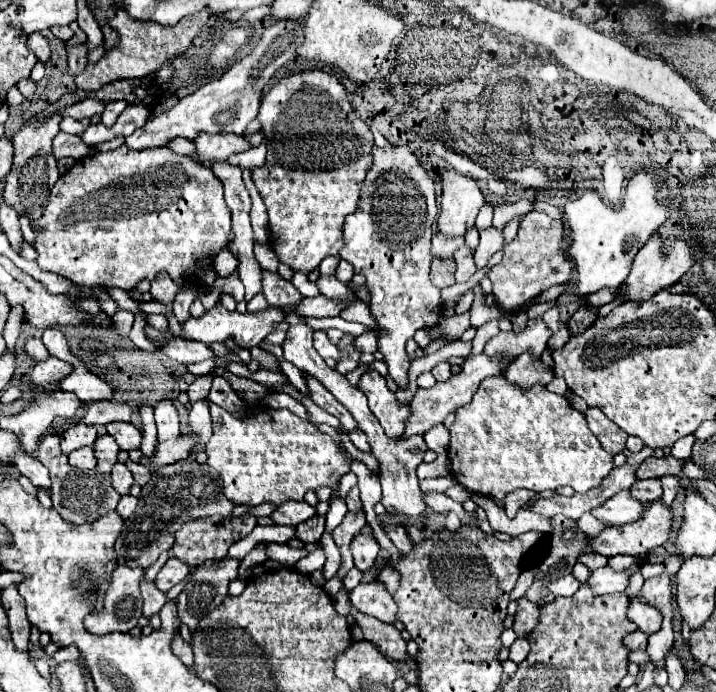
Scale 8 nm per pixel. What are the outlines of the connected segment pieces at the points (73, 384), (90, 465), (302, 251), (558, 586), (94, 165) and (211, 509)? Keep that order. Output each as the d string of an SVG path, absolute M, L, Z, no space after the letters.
M74 354L70 358L70 364L74 366L74 372L60 382L62 390L74 392L84 404L90 404L94 400L112 400L114 390L102 378L92 374Z
M84 446L84 448L78 448L74 452L68 454L68 460L72 466L76 468L88 468L88 470L94 470L94 448L92 446Z
M322 70L284 76L262 100L256 120L264 132L268 156L266 164L252 172L252 180L268 210L270 246L278 260L288 264L294 272L310 274L326 256L336 256L342 248L344 220L358 206L360 184L372 164L370 152L374 148L374 136L354 114L340 80Z
M570 574L562 576L560 580L556 580L556 582L550 584L550 592L554 596L572 596L578 588L580 588L580 582L574 576L570 576Z
M120 146L82 158L72 170L60 176L52 188L44 216L34 224L46 228L46 234L36 236L34 242L38 266L62 274L80 286L132 290L138 282L154 282L160 272L166 272L176 286L190 282L200 288L212 288L218 278L212 268L214 256L226 248L230 236L230 208L226 208L222 182L208 166L188 156L178 156L168 148L130 150L128 146Z
M192 458L168 464L152 474L150 482L142 486L142 494L138 498L138 508L134 516L124 522L122 534L116 540L118 562L128 566L144 566L148 568L158 560L162 552L168 552L174 544L174 536L182 524L206 518L206 516L230 516L234 504L226 500L222 494L222 482L218 472L212 472L208 464L198 464Z

